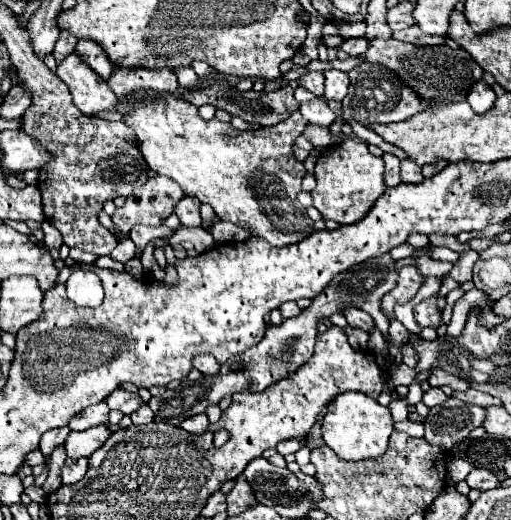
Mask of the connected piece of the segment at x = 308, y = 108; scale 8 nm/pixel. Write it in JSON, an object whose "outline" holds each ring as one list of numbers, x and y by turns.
{"outline":[[317,97,317,99,313,99,313,101,301,103,301,105,299,105,299,111,301,111,301,115,303,115,309,123,321,125,321,127,329,127,329,125,337,119,337,115,329,109,329,105,327,105,327,101,325,101,323,97]]}

